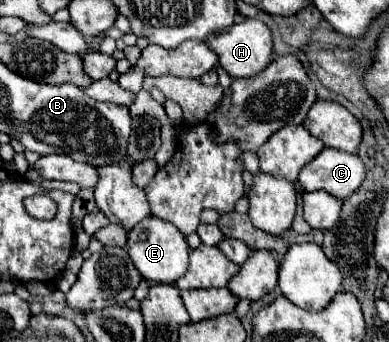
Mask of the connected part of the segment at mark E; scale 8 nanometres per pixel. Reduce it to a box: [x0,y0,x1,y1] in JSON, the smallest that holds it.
[126,215,190,283]

